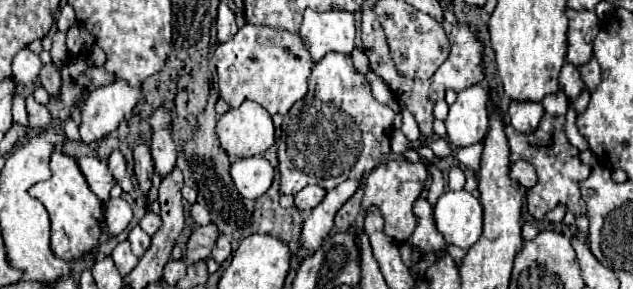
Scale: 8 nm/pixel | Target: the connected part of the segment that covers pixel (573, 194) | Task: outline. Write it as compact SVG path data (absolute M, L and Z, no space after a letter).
M544 114L538 130L532 134L520 134L512 126L506 126L506 136L508 136L512 160L520 158L520 160L530 162L538 174L538 184L534 188L530 188L528 196L526 196L528 212L530 212L530 216L534 216L534 220L542 220L558 204L566 204L568 210L574 212L576 216L586 212L586 204L582 202L578 182L582 178L588 178L590 168L578 160L578 150L574 146L570 146L566 134L564 134L564 118L562 116L554 118L554 116Z

